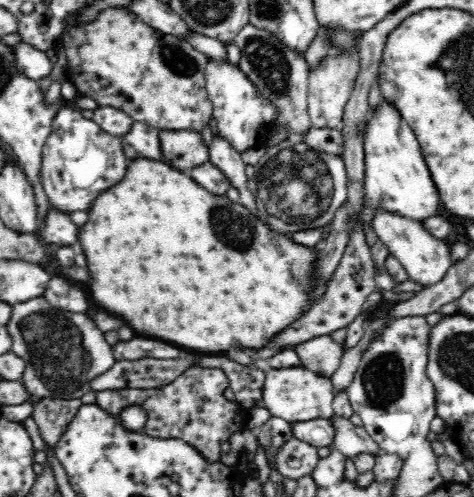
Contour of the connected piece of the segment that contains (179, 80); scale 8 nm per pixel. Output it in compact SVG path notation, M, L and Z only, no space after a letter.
M126 7L105 8L87 23L78 23L78 16L80 11L67 14L60 39L66 52L66 79L77 88L79 95L92 98L98 105L123 110L135 121L160 131L195 130L200 133L204 125L208 125L213 116L213 104L205 89L206 54L194 49L185 39L152 28Z

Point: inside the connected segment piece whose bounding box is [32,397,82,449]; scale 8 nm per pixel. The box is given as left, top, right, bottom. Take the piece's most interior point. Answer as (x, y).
(52, 416)

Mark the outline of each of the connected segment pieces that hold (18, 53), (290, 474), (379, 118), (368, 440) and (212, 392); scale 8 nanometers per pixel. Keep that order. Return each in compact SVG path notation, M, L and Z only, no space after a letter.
M24 42L14 46L13 51L19 71L33 81L40 80L52 72L53 64L45 51Z
M294 437L278 448L276 457L280 474L294 480L310 475L321 460L318 447Z
M382 99L372 118L367 120L363 147L365 150L364 210L360 221L371 228L377 211L396 213L418 222L438 216L440 193L432 181L420 143L408 123L404 122L398 109Z
M337 415L331 417L331 421L335 430L332 447L344 456L352 458L362 453L372 453L374 456L382 454L364 427L354 425L350 418Z
M188 368L170 384L160 388L120 388L116 390L100 390L96 392L95 403L107 410L117 421L122 408L139 406L146 411L148 420L140 434L162 440L178 439L192 445L208 462L221 460L220 444L230 440L232 434L247 429L246 417L242 414L242 406L236 401L227 400L224 390L229 387L227 374L219 368Z

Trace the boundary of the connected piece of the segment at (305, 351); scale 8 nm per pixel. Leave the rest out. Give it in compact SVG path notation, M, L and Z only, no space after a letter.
M329 335L318 336L306 342L293 345L301 365L318 373L320 376L331 377L340 366L344 348Z

